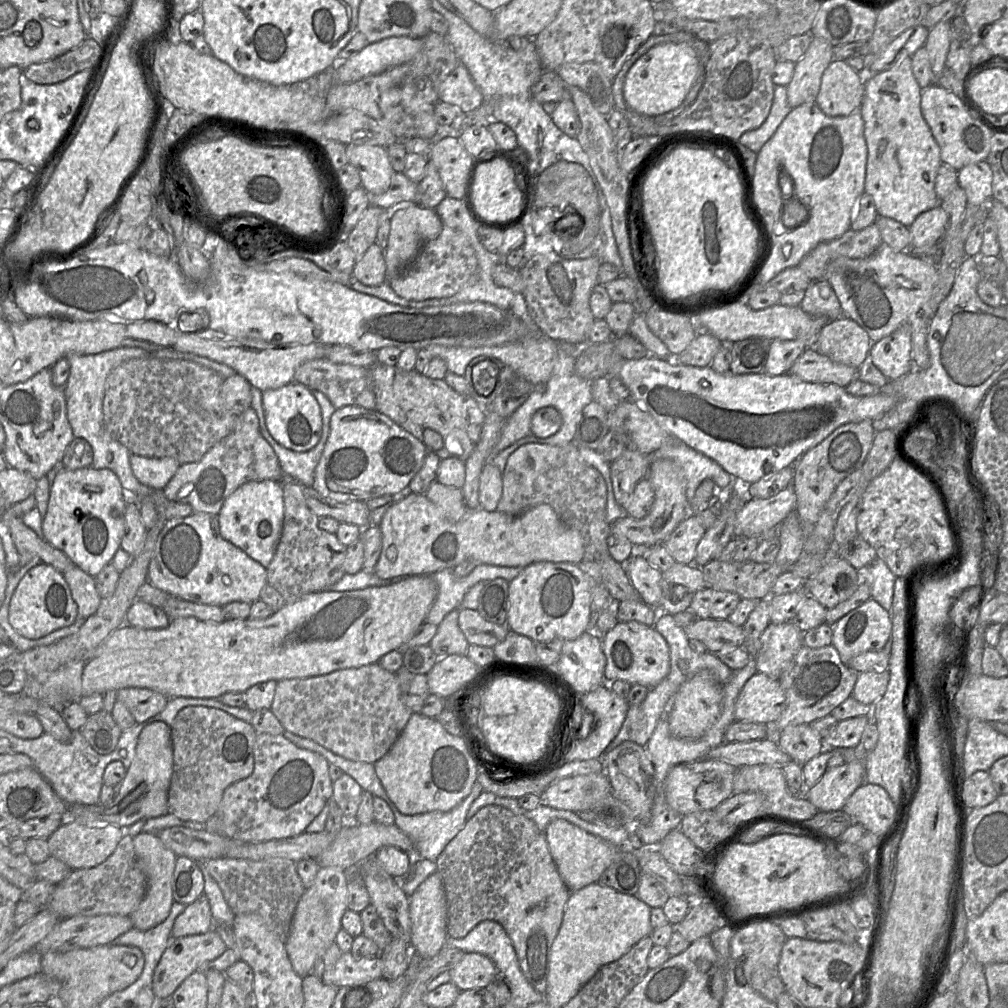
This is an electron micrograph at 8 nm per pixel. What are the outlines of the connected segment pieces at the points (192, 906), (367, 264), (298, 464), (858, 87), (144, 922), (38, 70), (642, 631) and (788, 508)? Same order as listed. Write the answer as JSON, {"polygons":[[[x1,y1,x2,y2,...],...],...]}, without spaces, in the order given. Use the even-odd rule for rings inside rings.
{"polygons":[[[205,895,198,897,186,906,184,911,174,921,171,936,181,938,204,934,214,928,211,908]],[[377,243,372,244,358,260,352,272,354,280,366,286,379,286,386,281,385,252]],[[251,387,251,407,257,414,259,420,259,431,261,435,273,448,279,460,283,475,286,475,288,478,306,486,313,486,315,479,315,468,321,458,324,446,327,442,330,429,330,418,336,408,322,392,318,390,311,390,321,410,321,436,317,444,310,450,304,452,294,451,279,444,269,433,265,422,262,392,262,390,256,387]],[[833,60,825,69,816,104,829,117,844,117,860,108,865,93,865,76,846,64,844,60]],[[140,832,133,836,136,858,147,879,146,894,135,911,130,914,133,928,149,930,162,923,169,915,174,902,171,881,177,856,157,837,156,833]],[[86,37,79,46,63,55,30,65,23,70,23,76,36,84,62,82,96,65,101,55,101,46,93,38]],[[637,621,618,622,605,633,601,642,606,657,605,681,624,680,630,684,641,684,652,688,669,673,669,646,665,638,653,626]],[[792,485,768,499,747,498,736,515,734,537,754,537,773,527,779,527,786,516,795,510,797,498]]]}

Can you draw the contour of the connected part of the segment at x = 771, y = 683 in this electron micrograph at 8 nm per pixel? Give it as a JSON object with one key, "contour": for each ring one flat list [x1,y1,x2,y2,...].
{"contour":[[757,672,742,688,735,703,735,720,766,724,777,720,786,696,779,680]]}

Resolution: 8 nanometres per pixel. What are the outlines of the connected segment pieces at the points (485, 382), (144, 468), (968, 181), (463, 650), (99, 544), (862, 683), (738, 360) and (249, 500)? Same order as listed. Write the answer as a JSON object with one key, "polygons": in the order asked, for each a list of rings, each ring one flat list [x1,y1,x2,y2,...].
{"polygons":[[[479,356,472,359,463,375,469,388,469,395,471,396,471,387,481,395,489,395,496,386,498,375,497,358]],[[131,454,129,460,136,479,153,490,163,490,181,465,173,457,148,458]],[[986,160,972,163,958,171,958,183,967,196,967,204,987,205,993,200,993,173]],[[458,608,449,612,438,625,436,634,428,644,438,657,466,655,470,643,459,627,458,617]],[[61,468,50,486,47,511,42,517,42,537,63,551,83,572,96,575,111,563,125,532,128,495,109,469]],[[888,669,859,673,851,696,862,704,874,706,885,694,889,679]],[[750,337,729,345,731,362,729,372,735,375,764,373,771,340]],[[266,479,240,485,226,498,217,517,221,536,267,568,282,533,284,496,281,482]]]}

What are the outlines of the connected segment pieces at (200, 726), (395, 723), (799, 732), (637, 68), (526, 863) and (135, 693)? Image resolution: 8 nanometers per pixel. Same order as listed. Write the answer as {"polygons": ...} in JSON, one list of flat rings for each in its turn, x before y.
{"polygons":[[[188,706,181,709,172,724,173,771,168,789,168,813,183,821,205,823,216,815,226,788,249,777,254,770,254,743,258,734,250,723,220,709]],[[378,662,361,667,336,670,321,676,277,681,274,699,270,710,276,716,285,730,298,736,311,739,331,752,348,760,367,763,375,763,391,749,413,713,402,701,401,691,396,674,385,670]],[[810,724,786,727,781,732,778,745,793,761,801,766,824,750,823,738]],[[697,42,658,44,643,54,629,69,624,81,626,103,639,114,656,116,676,109,682,104,695,84,704,83,704,54,701,54]],[[487,805,466,821,436,865,445,890,448,936,464,938,484,920,499,922,512,941,523,975,544,995,551,947,571,893,556,868,545,833,523,815]],[[123,688,116,691,116,700,123,703,136,723,142,723,160,713,168,702,168,697,147,688]]]}

